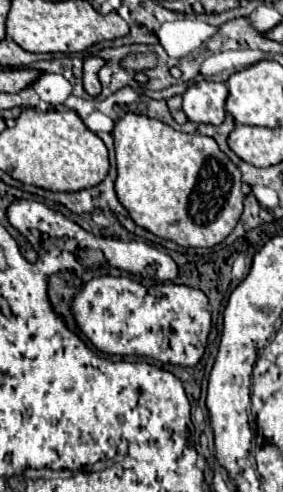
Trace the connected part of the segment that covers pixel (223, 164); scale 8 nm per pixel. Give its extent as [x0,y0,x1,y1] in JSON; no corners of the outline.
[112,113,242,247]

